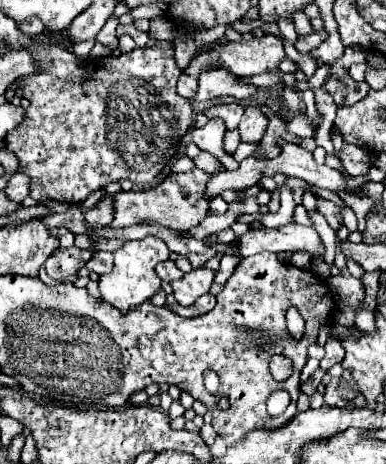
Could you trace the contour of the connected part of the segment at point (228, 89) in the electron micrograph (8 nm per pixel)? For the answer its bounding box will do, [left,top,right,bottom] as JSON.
[194,68,258,102]

